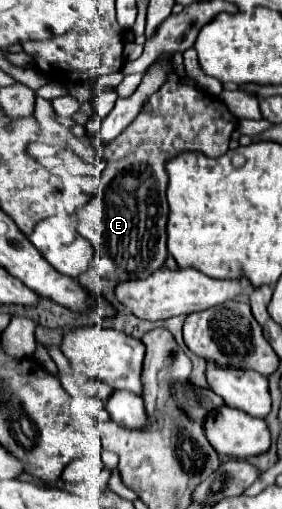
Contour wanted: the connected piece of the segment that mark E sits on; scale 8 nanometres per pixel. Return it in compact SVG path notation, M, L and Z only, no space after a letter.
M173 74L169 82L163 84L143 106L137 118L119 134L113 142L103 148L103 158L107 162L101 174L101 190L91 196L87 204L77 210L77 232L91 242L95 248L95 270L101 278L109 278L113 282L127 280L143 280L151 272L159 270L167 260L167 172L163 168L163 160L183 152L183 150L199 150L211 158L219 158L227 152L227 144L231 132L237 126L237 118L227 110L227 106L213 94L201 92L191 86L179 84L179 78Z

